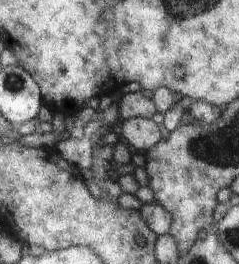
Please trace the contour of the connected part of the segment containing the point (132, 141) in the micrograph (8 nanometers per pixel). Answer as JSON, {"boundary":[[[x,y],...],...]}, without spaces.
{"boundary":[[[135,117],[123,120],[122,140],[133,147],[134,152],[148,151],[156,145],[162,138],[157,123],[143,117]]]}

